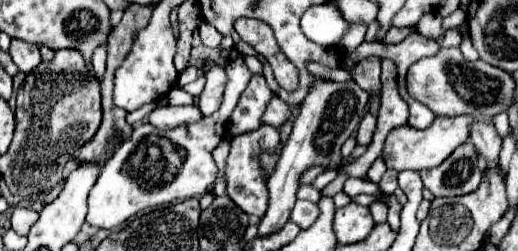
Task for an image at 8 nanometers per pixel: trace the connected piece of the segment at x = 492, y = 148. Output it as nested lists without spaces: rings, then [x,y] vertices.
[[[477,120],[471,126],[471,138],[469,142],[477,146],[477,154],[485,160],[487,168],[499,166],[499,150],[501,150],[501,138],[497,136],[493,124],[487,124],[485,120]]]

